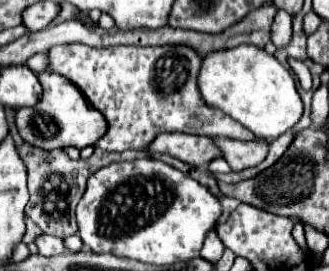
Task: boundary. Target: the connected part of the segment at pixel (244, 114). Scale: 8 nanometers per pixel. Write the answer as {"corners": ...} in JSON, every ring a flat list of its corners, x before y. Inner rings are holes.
{"corners":[[248,44,204,56,198,86,208,106,226,112,258,138,266,140,274,140,294,128,304,110,290,70,276,56]]}

